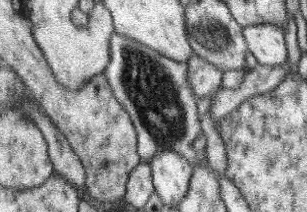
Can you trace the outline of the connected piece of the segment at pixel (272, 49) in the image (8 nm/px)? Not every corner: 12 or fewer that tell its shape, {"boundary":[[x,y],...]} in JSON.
{"boundary":[[245,27],[248,50],[260,65],[287,60],[283,28]]}

